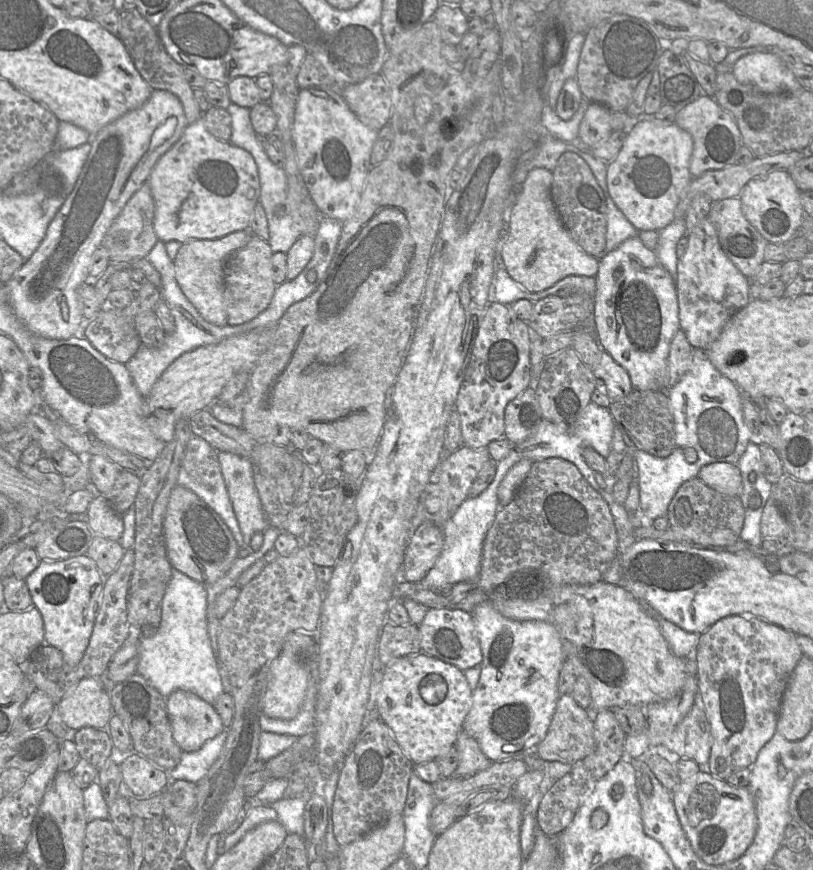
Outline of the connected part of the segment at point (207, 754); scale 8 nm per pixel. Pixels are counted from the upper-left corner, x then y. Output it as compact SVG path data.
M224 729L219 735L206 741L197 751L183 752L179 764L167 771L169 780L185 780L196 784L202 779L221 753L227 731Z

